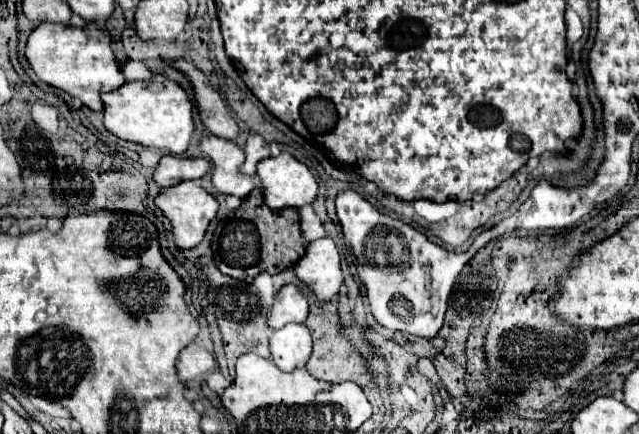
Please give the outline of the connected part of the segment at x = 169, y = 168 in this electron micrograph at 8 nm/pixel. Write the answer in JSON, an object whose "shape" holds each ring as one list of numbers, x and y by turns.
{"shape":[[163,155,155,173,153,181,165,189,173,187,175,183,181,183,185,179,201,179,211,169,211,163,205,157,175,157,175,155]]}

